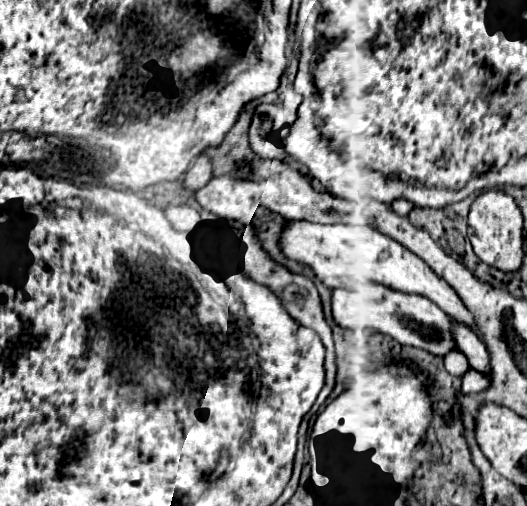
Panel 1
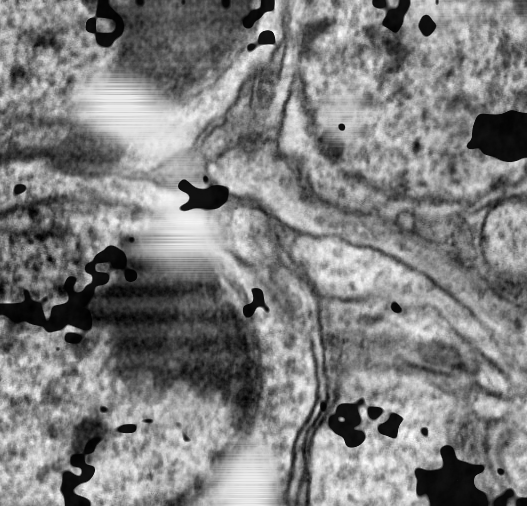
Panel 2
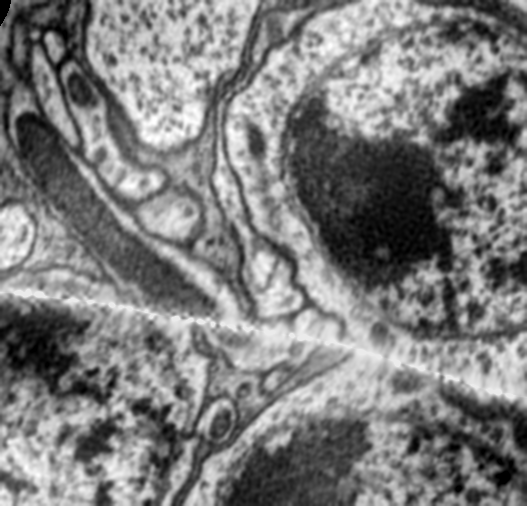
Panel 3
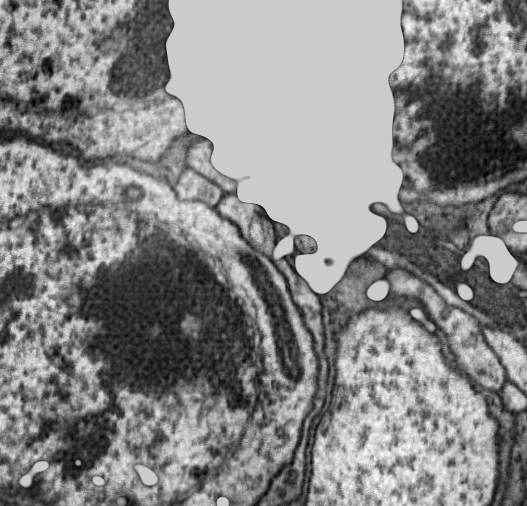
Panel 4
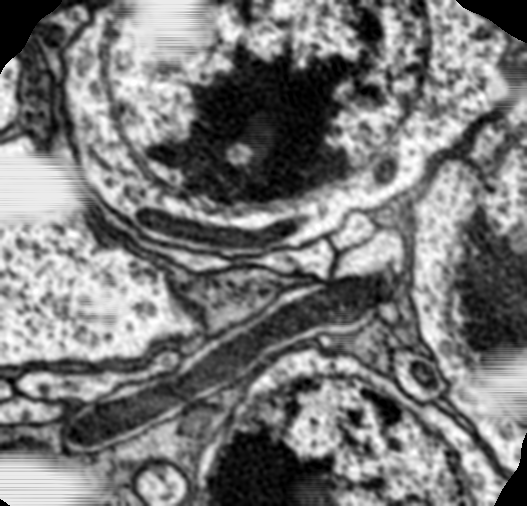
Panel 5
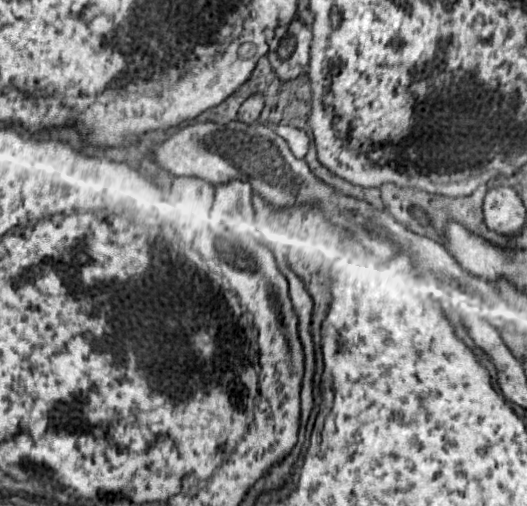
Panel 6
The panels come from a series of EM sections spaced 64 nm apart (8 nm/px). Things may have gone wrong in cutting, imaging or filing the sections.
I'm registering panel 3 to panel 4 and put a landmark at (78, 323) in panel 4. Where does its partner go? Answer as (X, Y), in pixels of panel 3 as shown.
(456, 225)

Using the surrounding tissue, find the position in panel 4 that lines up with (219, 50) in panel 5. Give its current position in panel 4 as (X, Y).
(115, 399)

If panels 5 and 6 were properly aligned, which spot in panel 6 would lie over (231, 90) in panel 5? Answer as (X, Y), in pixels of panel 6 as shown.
(153, 376)

